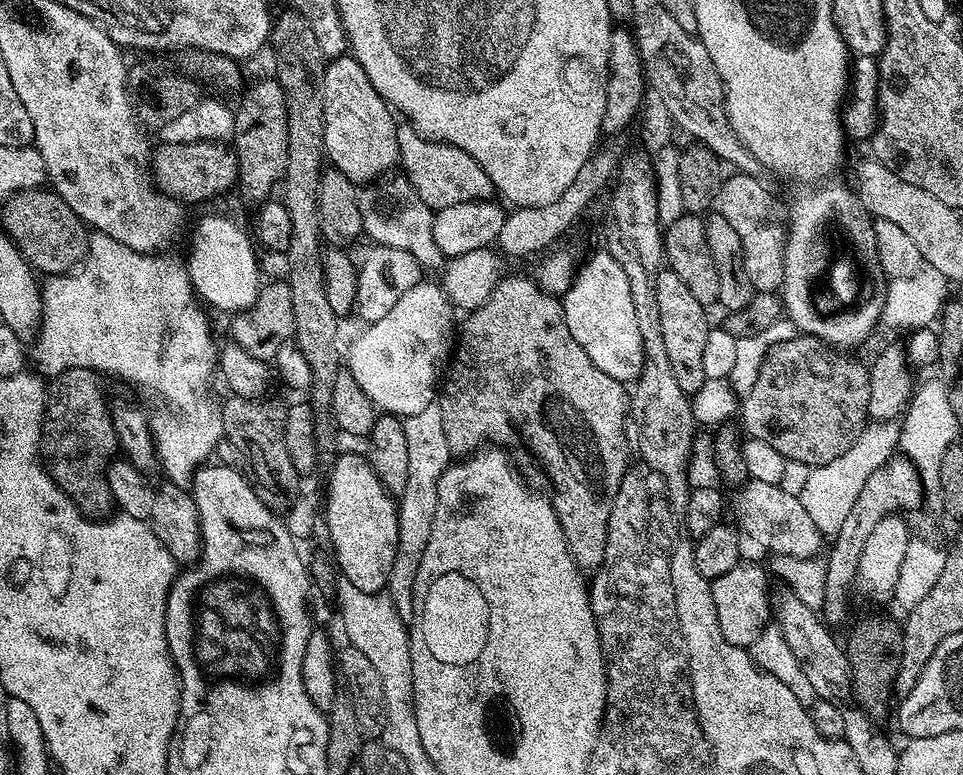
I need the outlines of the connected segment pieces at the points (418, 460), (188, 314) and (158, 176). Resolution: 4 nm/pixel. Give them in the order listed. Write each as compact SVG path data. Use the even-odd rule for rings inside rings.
M439 403L426 406L426 410L407 417L403 421L407 439L407 454L410 462L407 464L406 488L398 496L396 513L398 514L398 550L394 554L394 566L390 570L390 578L386 594L392 599L394 610L406 622L414 618L414 586L418 578L418 566L422 566L422 554L426 554L426 542L430 542L430 526L434 522L434 506L438 506L438 478L448 469L453 459L450 446L446 442L446 430L442 428L442 414Z
M93 231L88 237L88 251L92 256L85 255L81 261L80 267L71 274L64 273L60 276L51 276L45 279L43 283L42 294L42 323L41 329L37 334L36 341L33 343L30 356L35 359L37 370L48 376L47 378L55 378L60 376L66 370L82 369L86 366L84 354L99 354L98 362L106 370L112 370L117 374L142 387L149 388L154 395L160 399L160 405L156 409L151 409L150 423L152 425L152 436L157 442L168 440L168 453L163 453L162 468L168 472L188 472L195 473L196 469L205 463L204 460L216 448L219 440L225 439L224 423L220 417L221 405L212 401L212 396L208 393L208 387L212 384L211 372L215 373L218 368L218 344L212 341L212 328L208 325L208 316L200 309L201 301L194 295L191 278L188 276L188 266L183 259L180 260L173 254L149 254L147 252L135 252L126 246L122 246L122 242L118 242L114 238L110 238L106 234Z
M215 140L170 144L160 142L154 148L154 179L156 187L165 196L173 196L185 206L212 200L223 192L237 187L240 179L240 163L236 153L227 143Z

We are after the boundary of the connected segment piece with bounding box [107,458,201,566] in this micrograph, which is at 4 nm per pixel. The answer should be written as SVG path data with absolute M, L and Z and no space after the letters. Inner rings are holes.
M116 458L108 466L108 485L112 491L115 507L130 518L148 524L150 530L170 550L180 566L191 566L200 558L200 515L191 491L176 484L151 484L149 477L140 472L126 458Z

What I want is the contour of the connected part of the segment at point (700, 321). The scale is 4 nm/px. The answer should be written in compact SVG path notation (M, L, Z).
M662 270L656 279L658 294L658 315L662 322L662 338L666 342L666 354L670 358L670 366L674 370L674 378L678 378L678 386L686 393L693 394L704 382L702 370L702 353L706 346L706 334L710 321L705 305L690 294L690 290L671 270Z

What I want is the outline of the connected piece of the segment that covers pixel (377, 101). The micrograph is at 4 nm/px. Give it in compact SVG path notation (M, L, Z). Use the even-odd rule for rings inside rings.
M352 55L334 56L325 63L322 102L326 126L324 154L331 167L356 186L365 186L387 177L393 171L391 168L399 165L397 117Z

